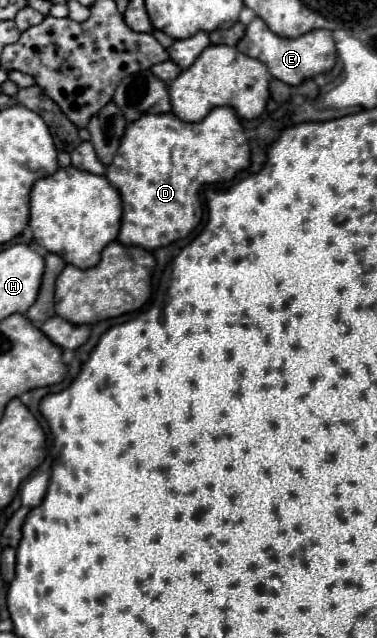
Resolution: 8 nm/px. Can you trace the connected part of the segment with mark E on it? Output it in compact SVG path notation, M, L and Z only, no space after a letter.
M255 17L247 25L245 37L237 43L237 49L249 57L263 61L267 65L269 73L287 85L301 85L303 79L331 71L331 67L335 65L335 59L337 59L333 33L329 29L315 29L315 31L309 31L301 37L287 39L287 37L279 37L279 35L271 33L267 29L267 25L263 23L263 19L259 19L259 17Z

